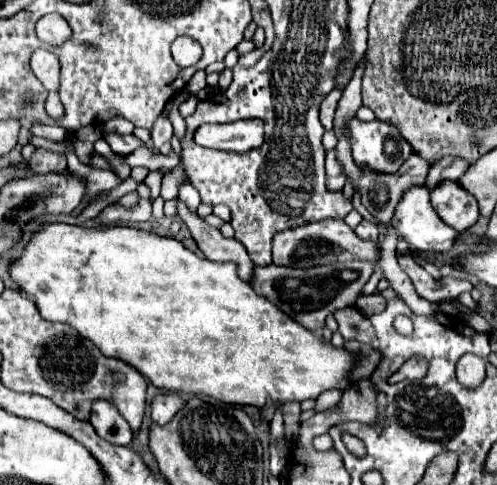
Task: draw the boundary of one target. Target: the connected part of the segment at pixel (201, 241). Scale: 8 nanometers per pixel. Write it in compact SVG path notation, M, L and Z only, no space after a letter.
M178 200L176 208L178 208L178 216L186 222L194 242L198 244L198 248L204 252L208 260L234 262L238 264L238 276L242 276L242 280L250 280L250 272L254 270L254 264L238 240L224 238L218 228L208 226L198 214L190 212L184 202Z

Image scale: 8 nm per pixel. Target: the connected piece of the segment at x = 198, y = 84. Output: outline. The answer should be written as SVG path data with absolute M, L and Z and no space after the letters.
M198 70L185 86L185 91L189 94L197 94L200 90L208 86L206 73L204 70Z

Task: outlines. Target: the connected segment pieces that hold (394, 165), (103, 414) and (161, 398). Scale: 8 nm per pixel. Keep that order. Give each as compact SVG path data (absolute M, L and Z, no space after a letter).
M356 116L346 122L346 136L358 168L394 174L408 160L412 148L398 136L396 128L378 122L360 122Z
M94 400L92 402L92 412L88 422L94 426L100 438L118 444L118 446L128 446L132 442L132 428L126 422L126 418L120 414L120 410L110 404L108 400Z
M158 394L152 400L152 422L158 426L168 424L182 406L184 400L178 394Z

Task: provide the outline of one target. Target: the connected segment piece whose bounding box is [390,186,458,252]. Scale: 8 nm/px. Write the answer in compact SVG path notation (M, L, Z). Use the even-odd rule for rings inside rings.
M414 186L402 196L402 200L398 204L398 210L394 212L394 218L392 218L390 224L418 252L450 252L452 244L458 238L458 232L454 228L450 228L448 224L444 224L440 220L440 216L436 214L436 210L432 208L430 192L424 186Z

